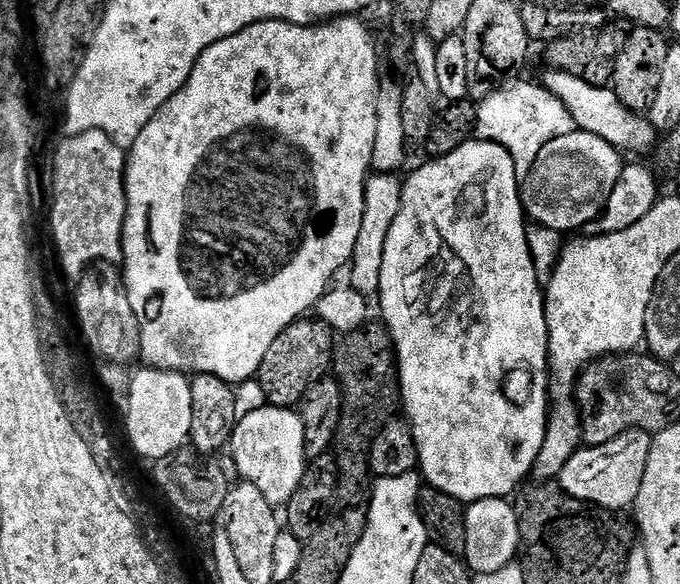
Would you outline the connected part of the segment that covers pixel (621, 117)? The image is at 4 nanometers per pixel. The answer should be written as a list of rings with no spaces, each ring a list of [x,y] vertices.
[[[548,70],[542,79],[542,84],[565,104],[579,131],[598,134],[598,138],[610,142],[621,153],[644,152],[648,147],[651,149],[657,143],[656,129],[641,113],[628,109],[611,87],[597,86],[574,74],[559,70]]]

